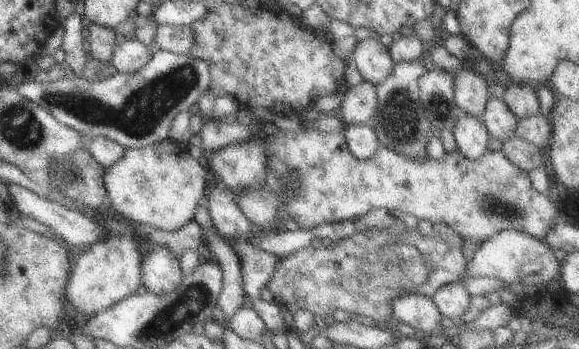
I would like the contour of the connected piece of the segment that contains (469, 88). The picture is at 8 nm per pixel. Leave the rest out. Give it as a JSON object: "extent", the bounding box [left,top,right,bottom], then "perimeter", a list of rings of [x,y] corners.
{"extent":[454,68,489,118],"perimeter":[[[460,68],[454,75],[454,102],[464,113],[481,118],[489,99],[486,79],[474,69]]]}

